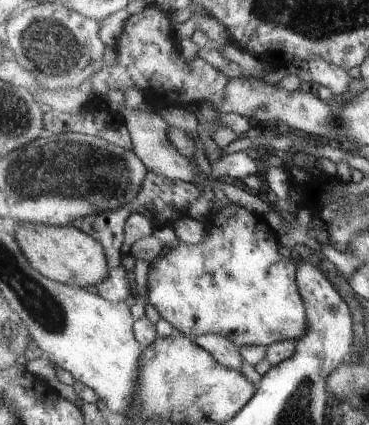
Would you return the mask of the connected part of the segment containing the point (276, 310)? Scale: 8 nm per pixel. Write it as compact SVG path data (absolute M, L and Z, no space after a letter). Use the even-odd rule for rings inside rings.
M213 198L210 200L210 205L215 207L218 214L204 221L207 224L207 233L200 244L189 245L177 243L174 248L169 248L162 257L156 259L149 265L146 301L150 302L156 308L162 318L168 320L170 324L173 324L178 332L189 337L199 337L207 334L220 335L231 340L238 348L248 345L269 347L277 342L285 340L297 341L299 338L302 338L309 328L307 328L307 308L297 285L298 269L296 269L294 260L290 259L287 255L285 247L279 241L279 236L276 234L276 231L266 224L264 215L250 212L250 210L238 206L238 204L231 203L227 198L222 202Z

